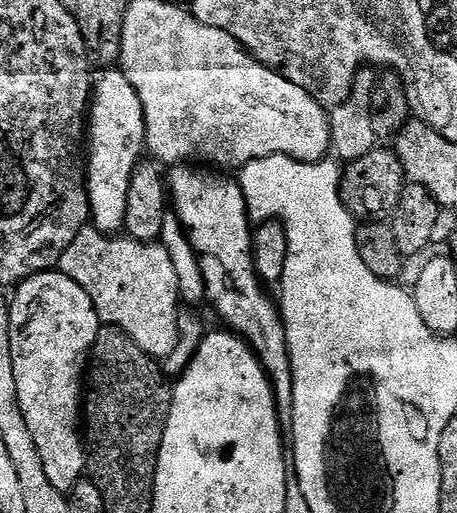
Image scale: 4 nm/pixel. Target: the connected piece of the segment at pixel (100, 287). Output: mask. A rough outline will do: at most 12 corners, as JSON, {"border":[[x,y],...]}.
{"border":[[87,227],[57,268],[103,326],[176,351],[180,298],[160,243]]}

